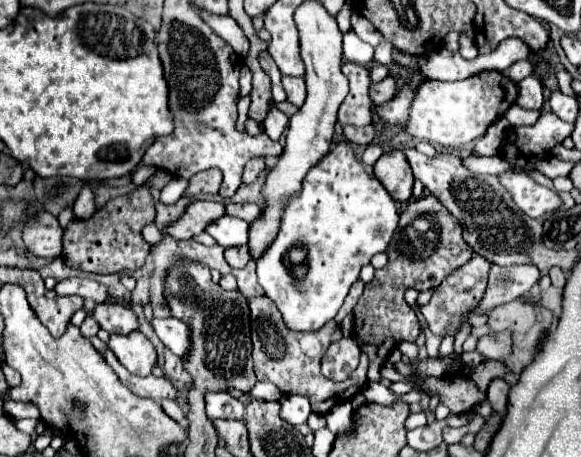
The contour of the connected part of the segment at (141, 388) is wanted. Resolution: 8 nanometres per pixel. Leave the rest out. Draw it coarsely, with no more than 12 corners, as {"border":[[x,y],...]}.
{"border":[[106,347],[102,357],[122,385],[138,397],[174,399],[176,387],[164,377],[138,377]]}

